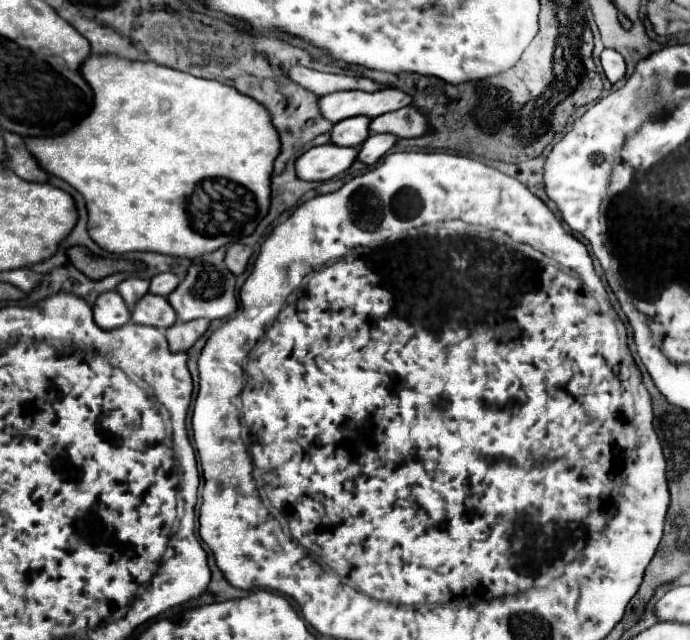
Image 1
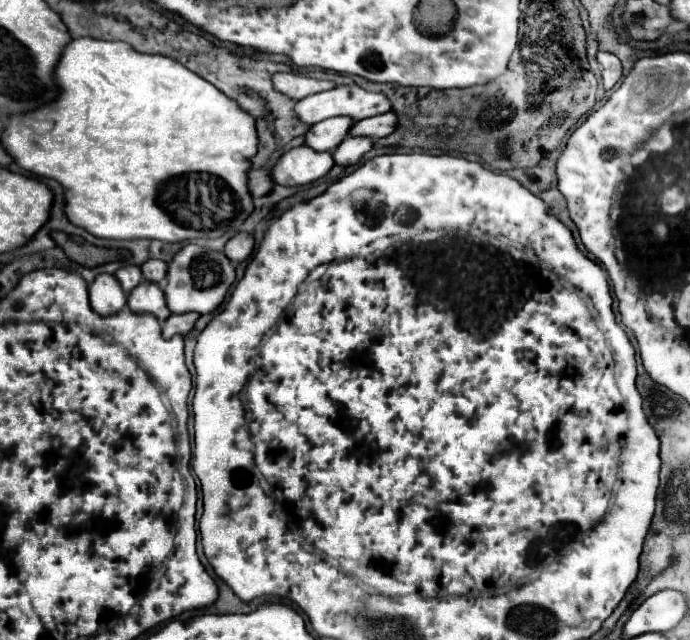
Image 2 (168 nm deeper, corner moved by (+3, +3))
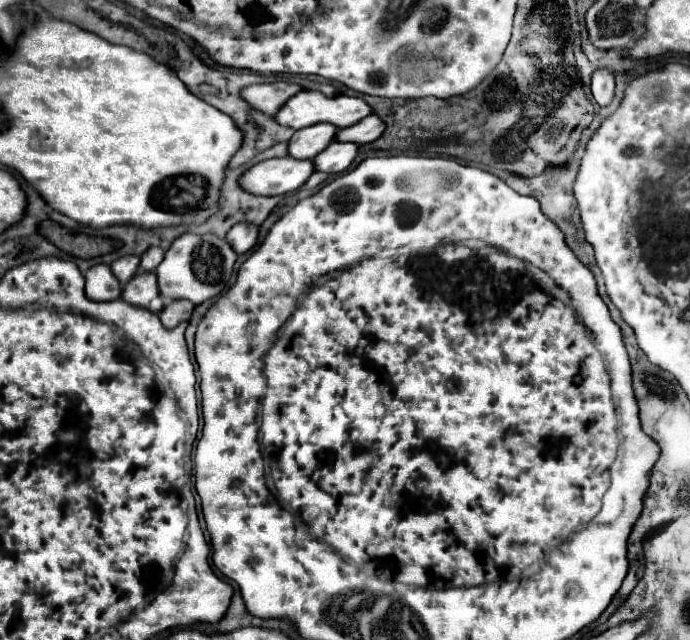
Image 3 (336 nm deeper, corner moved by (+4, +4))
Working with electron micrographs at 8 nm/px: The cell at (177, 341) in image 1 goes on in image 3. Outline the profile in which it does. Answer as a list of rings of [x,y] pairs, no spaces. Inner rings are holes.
[[[173,301],[161,313],[159,319],[165,329],[175,329],[181,321],[189,321],[195,305],[191,301]]]

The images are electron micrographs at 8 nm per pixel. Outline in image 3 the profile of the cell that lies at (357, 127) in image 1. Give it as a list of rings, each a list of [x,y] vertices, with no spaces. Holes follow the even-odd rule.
[[[317,123],[295,131],[295,135],[289,141],[289,155],[295,159],[317,157],[335,139],[337,131],[339,129],[329,123]]]

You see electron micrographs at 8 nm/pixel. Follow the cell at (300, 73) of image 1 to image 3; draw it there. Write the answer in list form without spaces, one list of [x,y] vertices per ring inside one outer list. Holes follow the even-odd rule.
[[[275,81],[275,83],[261,83],[251,85],[241,91],[243,99],[247,99],[253,107],[261,109],[263,113],[275,115],[295,93],[299,93],[303,87],[287,81]]]

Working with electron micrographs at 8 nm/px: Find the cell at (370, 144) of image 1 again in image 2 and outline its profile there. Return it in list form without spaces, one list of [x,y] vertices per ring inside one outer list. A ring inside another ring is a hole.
[[[348,136],[340,142],[340,146],[332,152],[332,158],[338,166],[352,166],[358,164],[360,158],[372,148],[372,138],[366,136]]]

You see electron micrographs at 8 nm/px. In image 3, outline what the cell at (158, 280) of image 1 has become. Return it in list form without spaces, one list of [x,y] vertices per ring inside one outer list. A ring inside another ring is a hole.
[[[159,247],[147,249],[147,251],[141,255],[141,265],[139,265],[139,269],[141,269],[141,271],[155,271],[157,265],[163,261],[163,255],[165,255],[165,253],[163,253]]]

